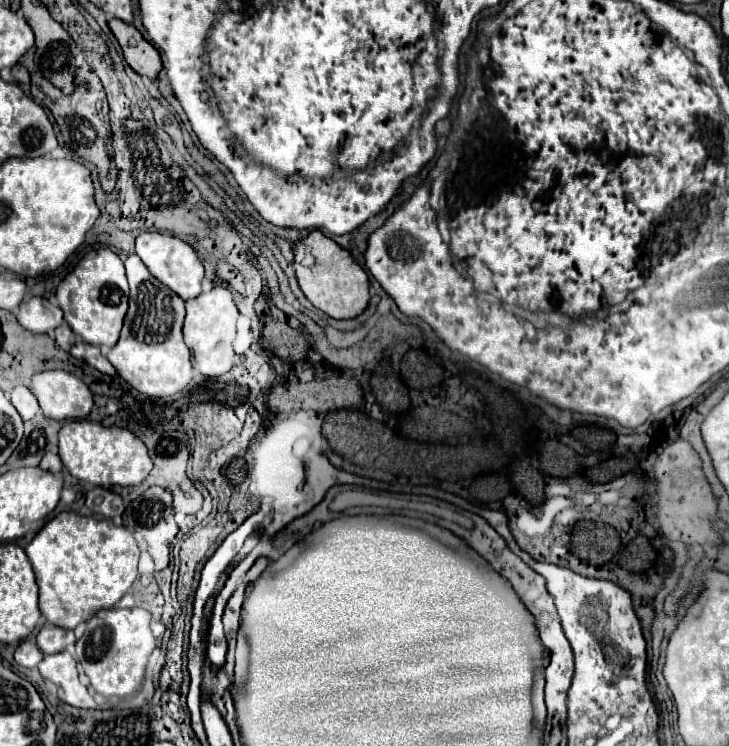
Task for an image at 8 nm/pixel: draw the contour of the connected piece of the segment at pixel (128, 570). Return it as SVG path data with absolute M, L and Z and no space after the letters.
M71 511L59 513L35 535L25 551L37 577L39 609L43 617L65 629L75 629L79 623L91 619L97 611L111 609L131 589L137 577L139 549L133 535L125 527L117 527L109 519L95 519L93 515L85 517Z

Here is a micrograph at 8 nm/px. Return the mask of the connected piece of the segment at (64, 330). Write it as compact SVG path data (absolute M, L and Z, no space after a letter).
M63 323L63 325L59 325L59 327L55 329L55 341L57 341L59 347L65 349L65 351L69 351L69 349L75 345L75 335L73 335L71 329L67 327L67 323Z

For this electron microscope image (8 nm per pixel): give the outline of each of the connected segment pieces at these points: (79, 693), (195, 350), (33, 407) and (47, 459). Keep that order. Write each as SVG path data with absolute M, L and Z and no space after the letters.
M61 651L55 655L47 655L41 661L39 671L41 671L43 679L57 685L59 699L63 703L81 707L81 709L99 709L95 699L89 695L87 687L79 681L79 673L77 673L75 659L71 657L71 653Z
M215 287L207 293L201 293L195 299L189 299L185 303L187 307L187 317L185 317L185 327L183 327L183 337L185 345L191 351L191 363L195 371L199 371L205 377L219 377L233 367L233 325L237 325L237 307L233 303L231 291L225 287Z
M15 387L15 389L11 391L11 401L13 401L13 407L21 413L23 421L29 421L29 419L35 417L35 413L39 411L37 399L35 399L33 393L29 391L29 387Z
M45 453L39 467L41 467L41 469L47 469L47 471L51 471L51 473L59 473L63 465L61 465L59 455L55 455L55 453Z

